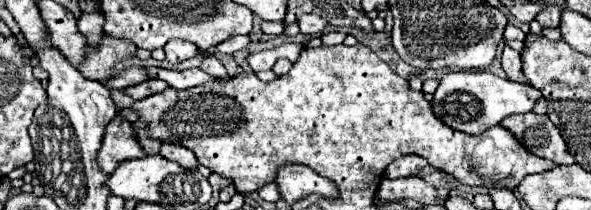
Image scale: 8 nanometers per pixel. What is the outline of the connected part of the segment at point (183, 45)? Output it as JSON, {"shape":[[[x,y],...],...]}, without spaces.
{"shape":[[[169,40],[165,44],[165,54],[167,54],[167,60],[171,64],[177,64],[177,62],[183,62],[187,58],[197,56],[199,48],[187,40]]]}

